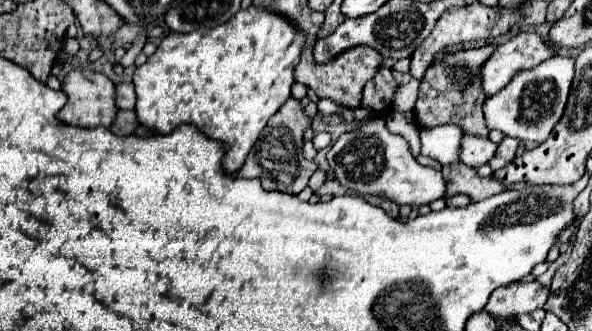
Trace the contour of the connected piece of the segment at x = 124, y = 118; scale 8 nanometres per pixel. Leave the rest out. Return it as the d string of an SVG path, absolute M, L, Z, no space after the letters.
M120 110L118 112L118 116L116 116L116 122L112 124L112 132L114 134L118 134L118 136L128 136L128 134L134 134L136 130L140 128L140 122L138 122L138 118L136 118L136 114L134 112L124 112L124 110Z

